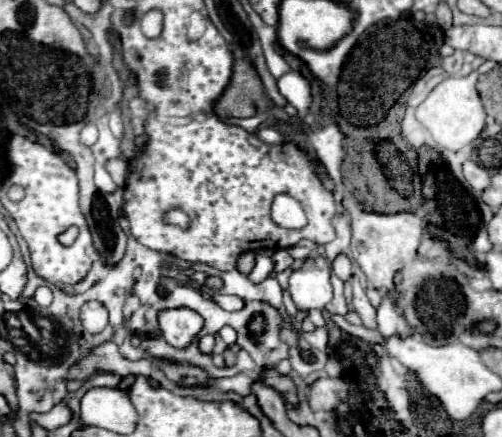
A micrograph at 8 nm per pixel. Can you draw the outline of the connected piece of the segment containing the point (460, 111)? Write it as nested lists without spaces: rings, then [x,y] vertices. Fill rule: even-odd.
[[[471,73],[469,77],[449,77],[441,81],[429,93],[429,97],[417,107],[419,123],[423,123],[429,129],[431,137],[445,149],[451,151],[463,149],[465,145],[473,143],[479,137],[481,129],[485,127],[485,109],[479,101],[475,81],[477,81],[477,73]]]

